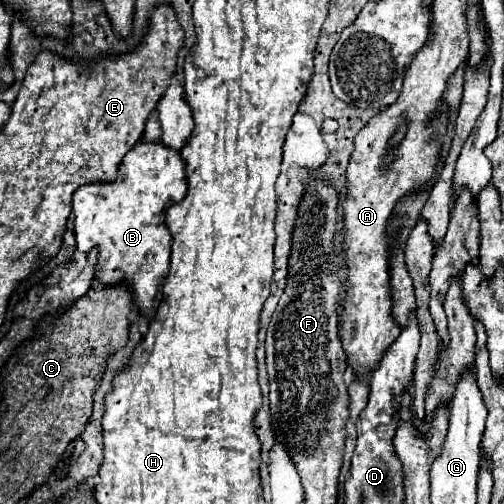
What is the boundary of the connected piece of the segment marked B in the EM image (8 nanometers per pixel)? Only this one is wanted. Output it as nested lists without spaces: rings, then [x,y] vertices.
[[[141,139],[119,163],[117,179],[111,183],[87,183],[73,193],[73,231],[77,237],[77,249],[89,253],[93,247],[99,247],[99,259],[95,267],[95,283],[111,285],[127,279],[133,287],[135,303],[139,311],[153,319],[157,311],[157,295],[163,287],[163,279],[169,271],[169,253],[171,253],[171,233],[165,225],[165,211],[173,203],[181,201],[187,193],[187,163],[183,163],[179,151],[167,147],[161,141]]]

